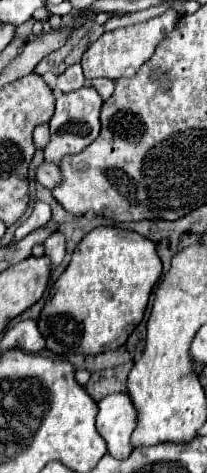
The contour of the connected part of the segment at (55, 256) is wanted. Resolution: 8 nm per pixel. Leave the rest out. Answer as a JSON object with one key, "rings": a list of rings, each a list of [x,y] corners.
{"rings":[[[55,232],[51,240],[45,240],[45,256],[51,260],[51,268],[57,268],[65,256],[65,238],[61,232]]]}

